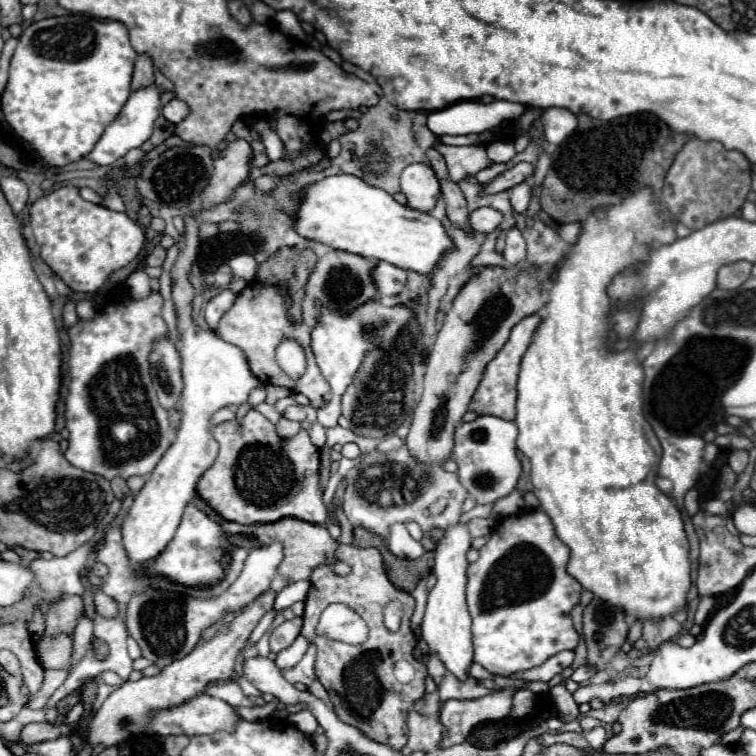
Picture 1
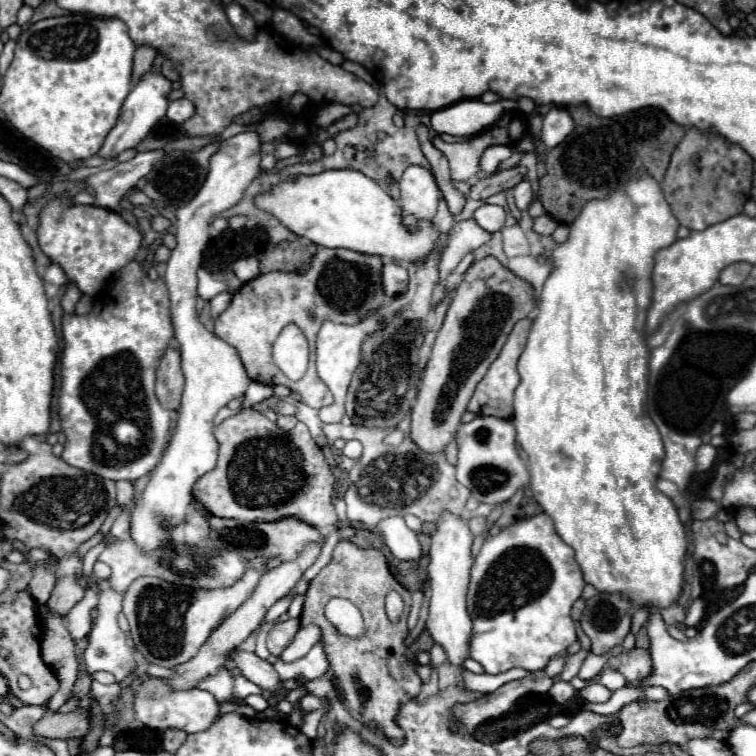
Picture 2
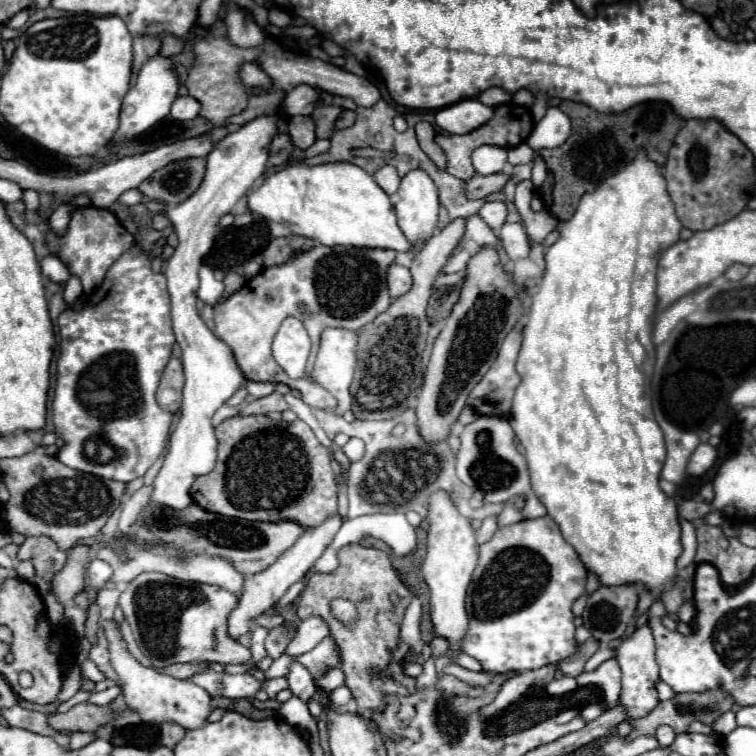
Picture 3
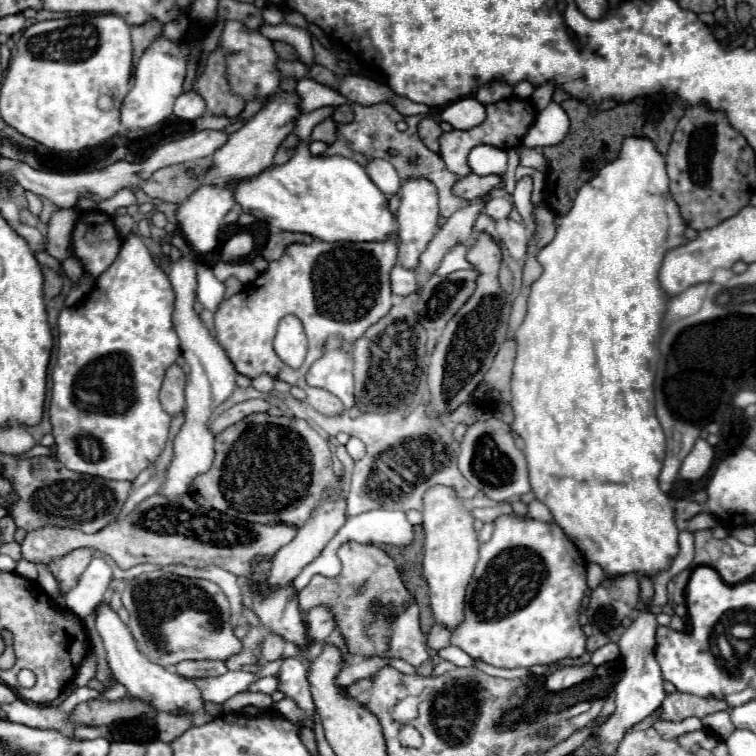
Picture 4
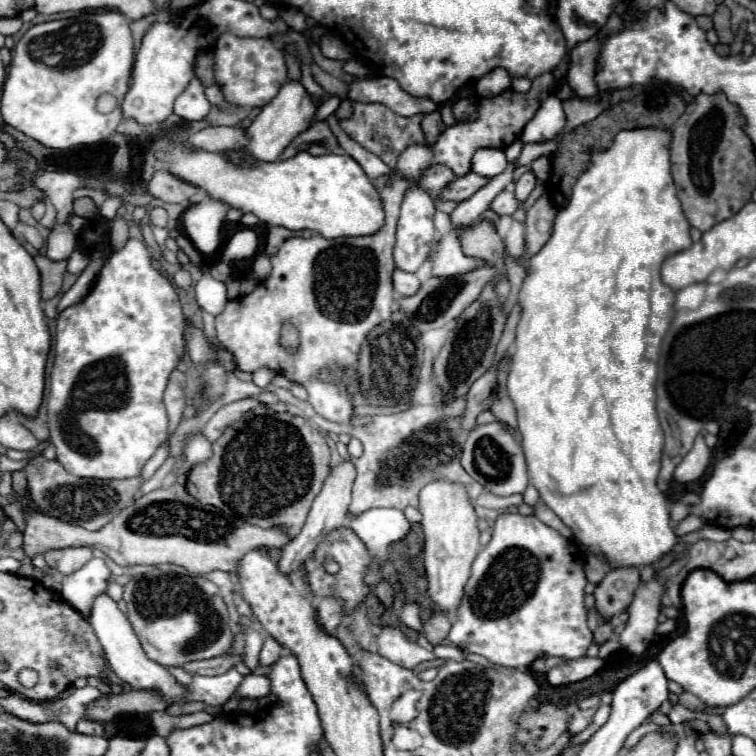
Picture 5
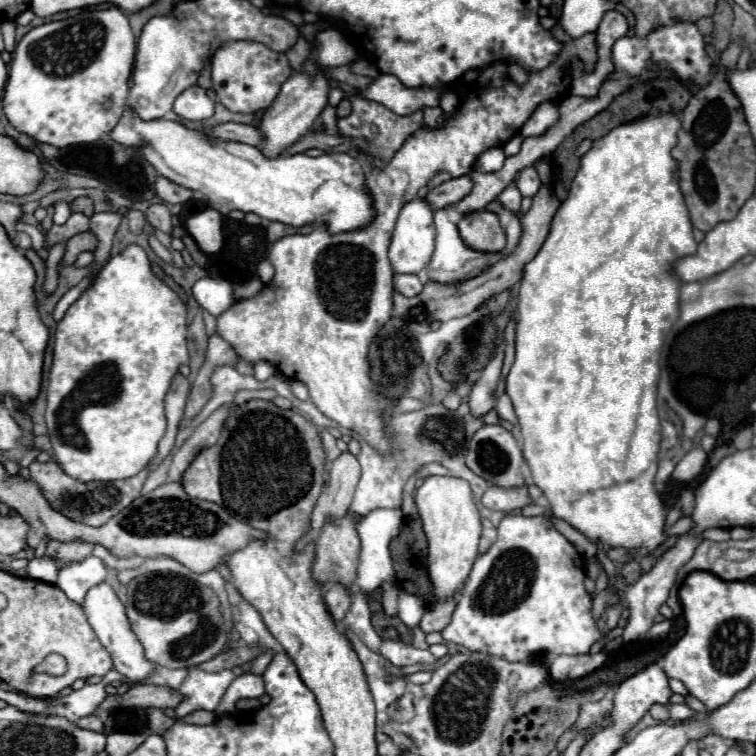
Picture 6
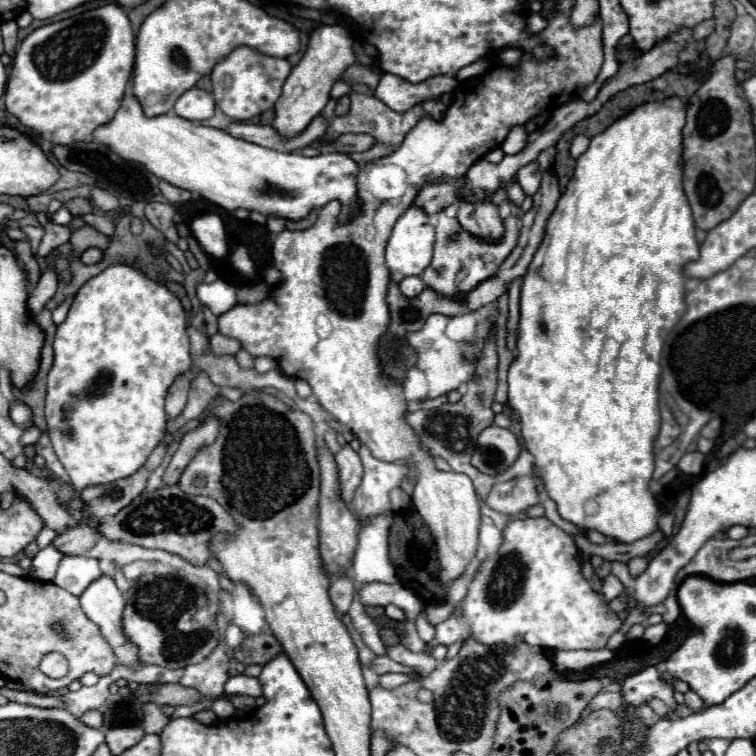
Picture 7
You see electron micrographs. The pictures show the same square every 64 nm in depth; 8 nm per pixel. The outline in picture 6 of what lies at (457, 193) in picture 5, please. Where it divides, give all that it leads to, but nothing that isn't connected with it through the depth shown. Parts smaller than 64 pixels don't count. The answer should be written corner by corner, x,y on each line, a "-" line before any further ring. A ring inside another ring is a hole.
460,176
460,178
452,178
444,184
440,184
436,190
426,194
426,200
430,202
432,208
444,208
444,206
452,206
456,202
460,202
464,196
468,196
468,192
472,190
472,176

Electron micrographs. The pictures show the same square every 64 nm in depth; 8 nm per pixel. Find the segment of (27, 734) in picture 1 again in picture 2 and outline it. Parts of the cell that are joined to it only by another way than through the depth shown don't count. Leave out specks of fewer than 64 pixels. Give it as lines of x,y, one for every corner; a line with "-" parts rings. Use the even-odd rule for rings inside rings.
76,708
70,714
60,714
60,712
50,712
46,710
44,718
38,720
34,726
34,738
82,738
88,732
88,710

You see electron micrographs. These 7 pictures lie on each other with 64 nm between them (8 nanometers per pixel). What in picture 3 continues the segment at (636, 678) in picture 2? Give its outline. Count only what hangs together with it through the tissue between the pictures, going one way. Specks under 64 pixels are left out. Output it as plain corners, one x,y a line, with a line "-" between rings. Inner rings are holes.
648,626
638,628
630,638
624,638
620,648
616,650
616,660
622,668
622,694
620,694
620,704
628,710
630,716
638,718
648,714
656,704
656,688
654,684
658,682
658,664
654,660
654,640
652,632

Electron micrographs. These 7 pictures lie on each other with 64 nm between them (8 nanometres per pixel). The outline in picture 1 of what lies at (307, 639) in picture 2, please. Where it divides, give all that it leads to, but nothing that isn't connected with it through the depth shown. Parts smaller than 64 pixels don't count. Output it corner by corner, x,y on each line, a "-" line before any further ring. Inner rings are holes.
298,636
290,648
282,650
282,652
276,656
276,660
274,660
276,668
278,668
278,670
290,670
290,668
294,668
294,666
300,662
300,658
304,656
308,644
310,644
310,642
308,642
304,636

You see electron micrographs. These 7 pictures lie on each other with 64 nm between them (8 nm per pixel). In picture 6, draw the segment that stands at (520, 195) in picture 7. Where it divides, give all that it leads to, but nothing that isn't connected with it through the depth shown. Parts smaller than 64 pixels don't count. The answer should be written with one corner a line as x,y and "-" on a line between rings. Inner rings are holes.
508,186
498,198
496,198
506,210
510,210
510,212
518,212
520,210
520,200
522,200
522,196
520,196
520,192
516,190
516,186

